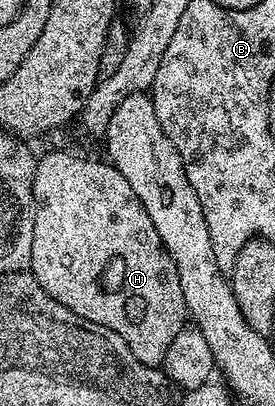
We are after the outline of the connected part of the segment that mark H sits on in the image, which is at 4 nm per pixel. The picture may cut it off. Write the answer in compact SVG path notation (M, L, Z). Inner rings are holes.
M53 151L50 155L40 156L37 159L37 171L33 174L31 261L28 270L36 277L39 285L46 293L57 300L59 305L67 305L71 309L71 313L86 318L87 321L94 322L97 325L107 326L108 329L113 329L115 333L125 337L132 353L135 353L135 357L145 366L160 368L165 362L165 354L171 345L171 341L175 341L175 337L186 326L185 298L183 297L177 266L173 263L169 251L163 245L151 217L147 217L147 209L143 209L139 197L135 197L135 189L131 189L131 185L127 185L127 177L123 177L123 173L119 173L119 169L108 161L96 163L93 159L80 159L79 156L72 155L69 151Z

